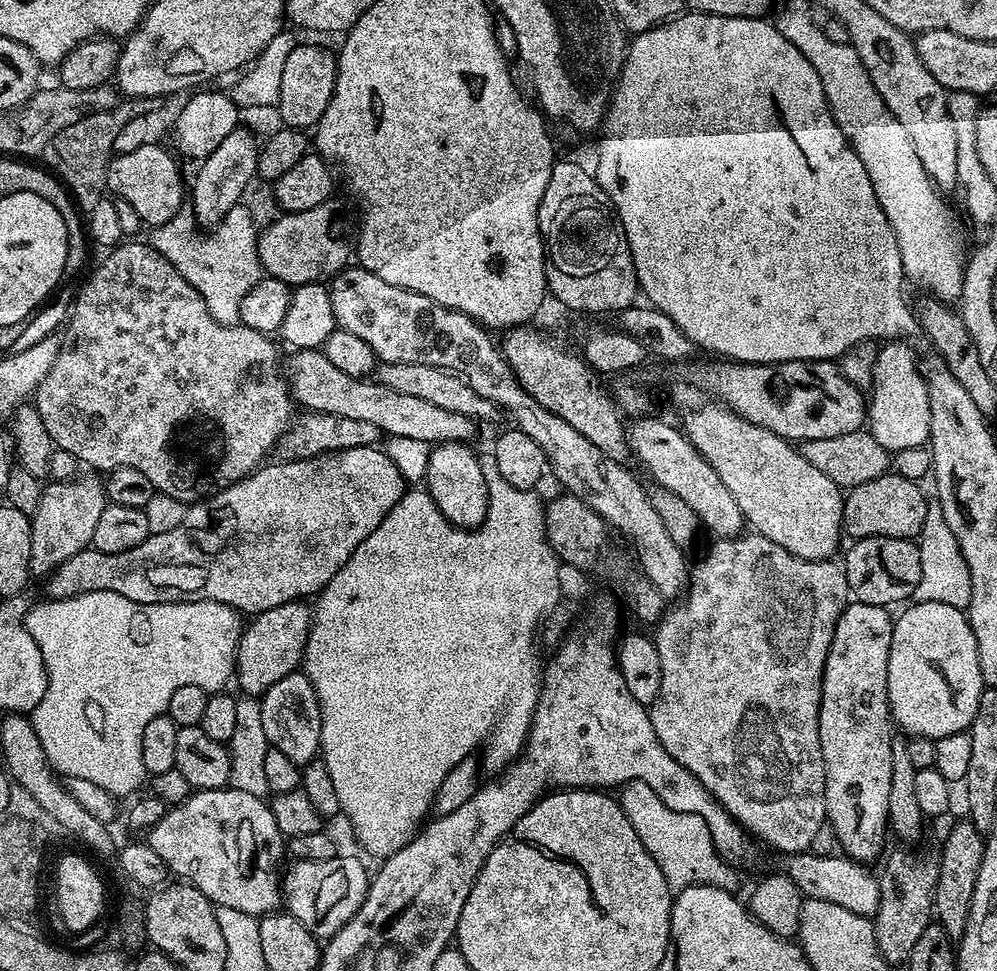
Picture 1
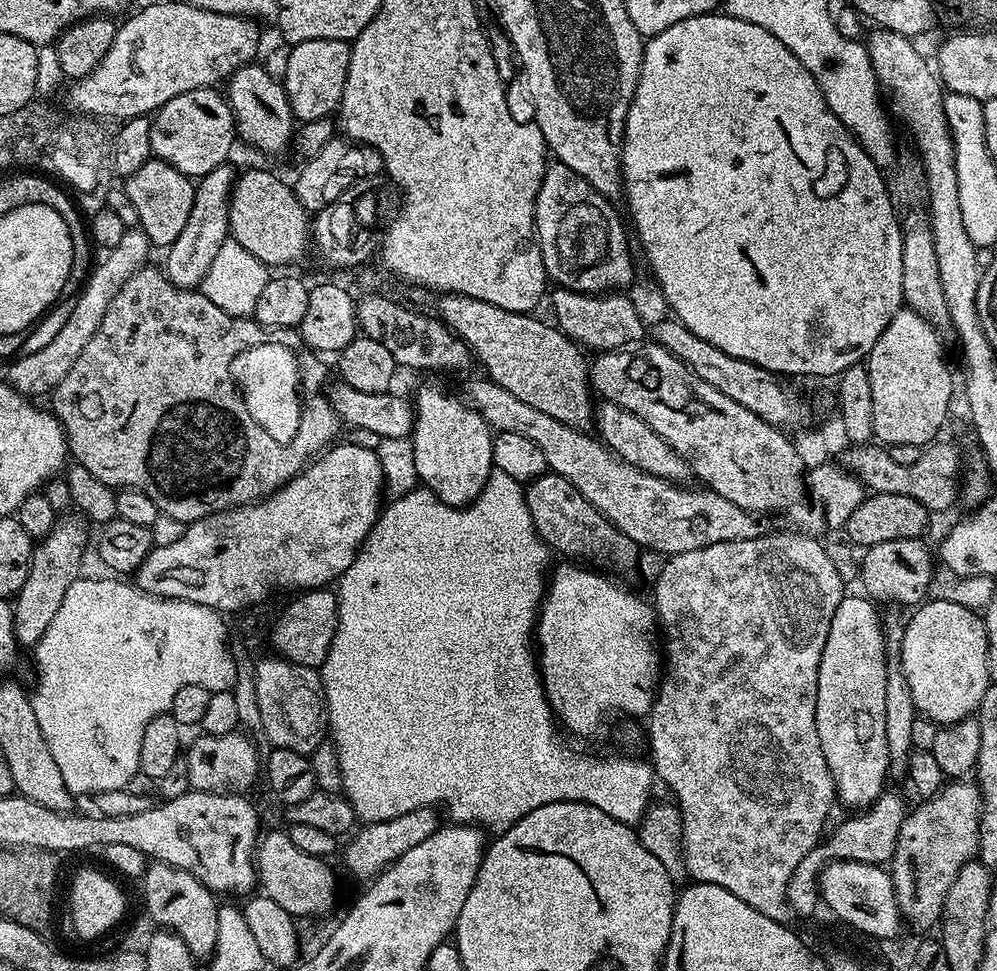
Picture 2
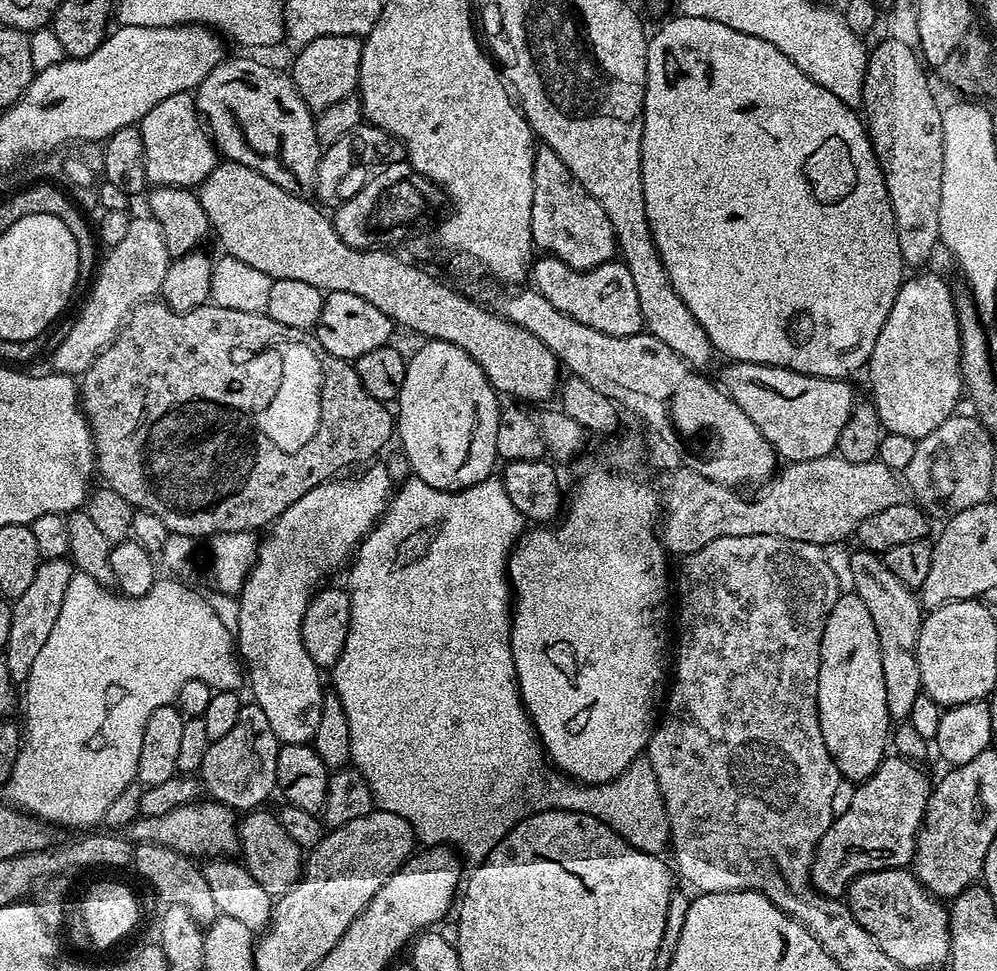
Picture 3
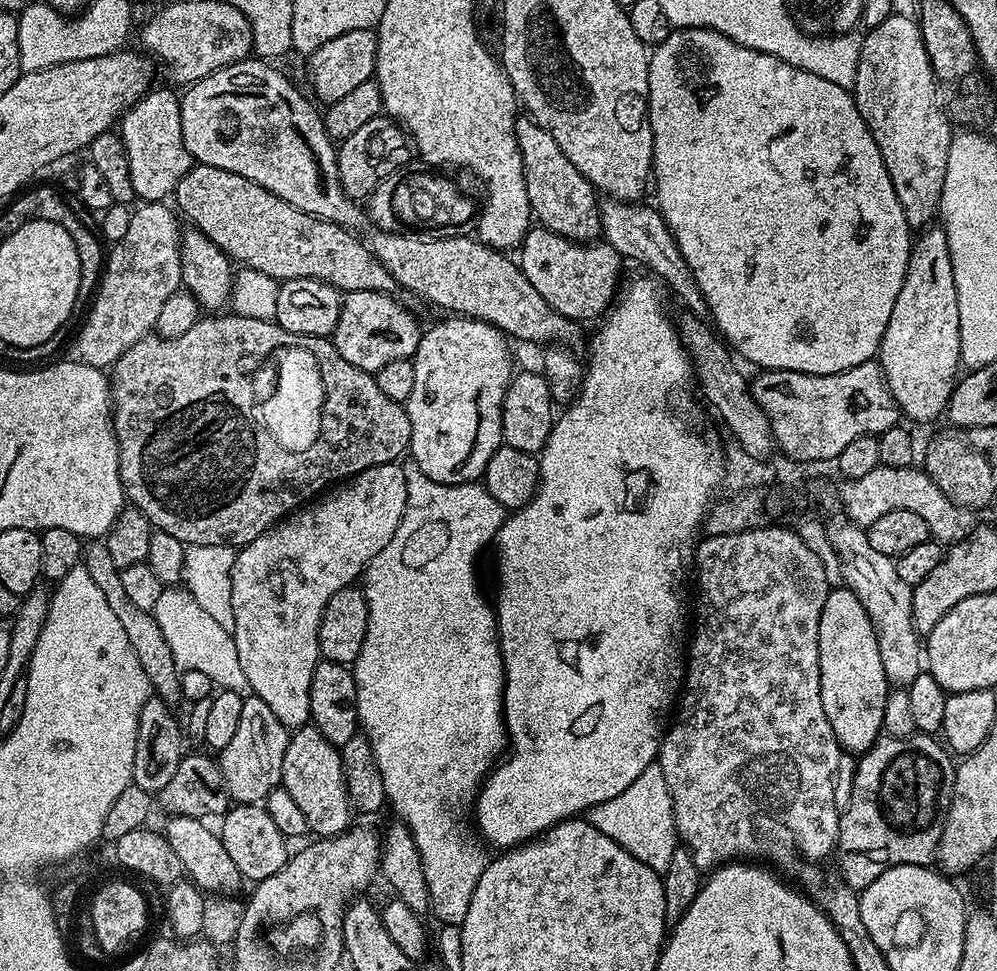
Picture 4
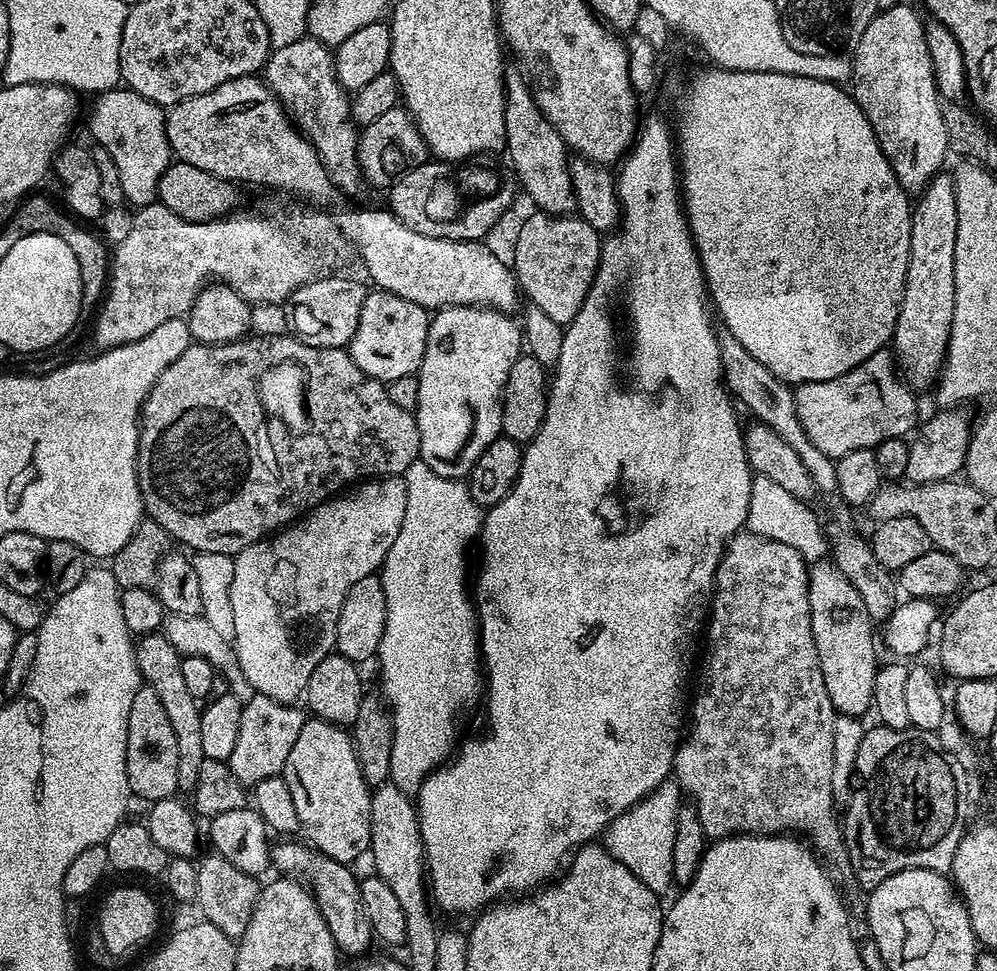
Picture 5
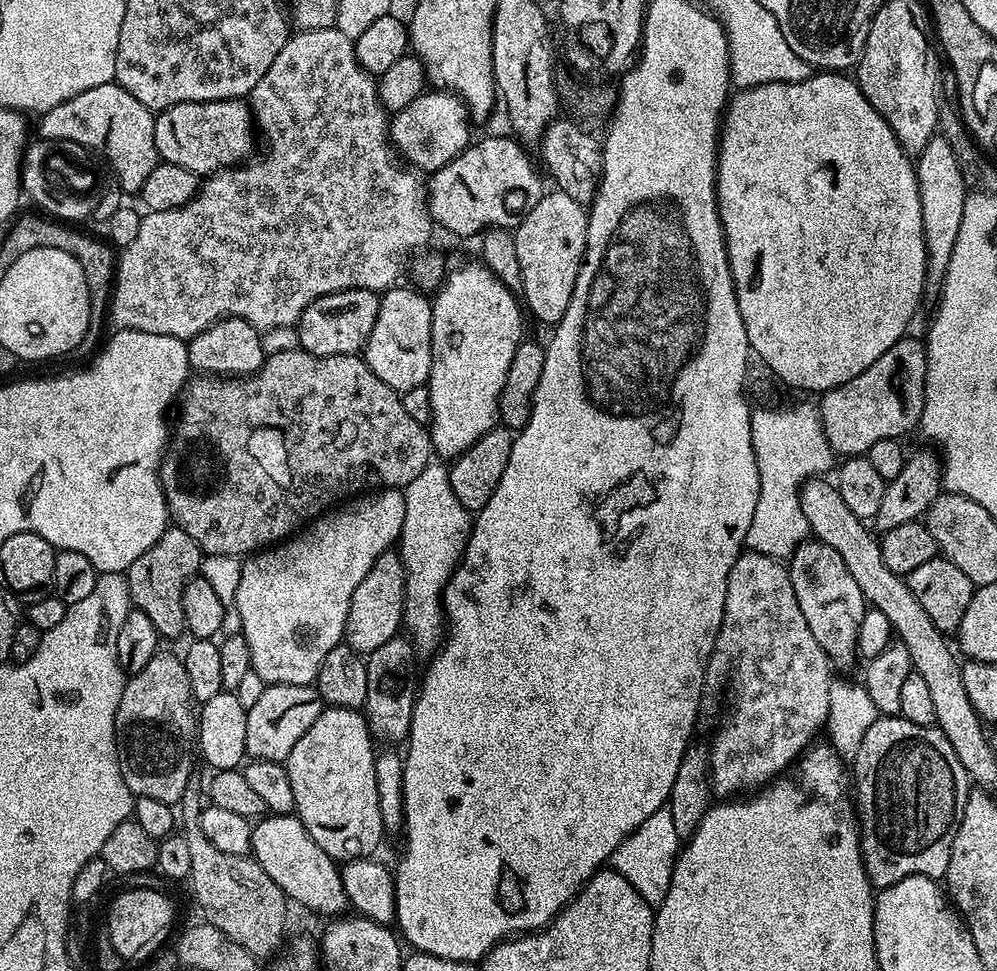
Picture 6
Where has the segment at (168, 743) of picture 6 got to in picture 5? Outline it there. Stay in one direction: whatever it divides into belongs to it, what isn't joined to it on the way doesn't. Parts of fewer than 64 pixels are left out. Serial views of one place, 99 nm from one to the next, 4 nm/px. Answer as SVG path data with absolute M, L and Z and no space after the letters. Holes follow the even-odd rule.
M141 686L130 705L126 730L126 774L128 791L145 802L166 800L178 792L178 745L166 711L152 688Z

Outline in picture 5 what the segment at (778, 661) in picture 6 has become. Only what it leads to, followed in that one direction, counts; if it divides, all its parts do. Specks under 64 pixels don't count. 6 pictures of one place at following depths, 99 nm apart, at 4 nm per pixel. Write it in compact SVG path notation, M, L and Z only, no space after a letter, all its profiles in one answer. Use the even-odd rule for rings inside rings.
M741 530L728 541L728 545L724 548L724 557L720 559L720 565L716 571L716 583L714 585L714 591L712 593L712 599L710 601L710 615L706 620L706 644L708 640L709 648L708 653L703 653L702 664L704 660L704 669L699 669L698 680L700 676L701 688L695 689L694 695L690 700L690 723L686 728L686 735L681 739L680 747L676 749L676 763L674 765L674 779L677 784L685 793L688 792L692 795L691 803L696 809L698 814L698 822L702 822L702 830L705 837L708 838L723 838L726 836L735 836L737 834L803 834L806 837L807 843L811 845L817 856L826 865L831 877L836 881L846 903L848 906L849 917L856 918L852 920L852 930L856 933L857 937L864 938L868 936L868 922L867 919L858 918L856 916L863 917L866 912L866 896L860 886L860 881L856 879L854 871L854 865L850 854L848 853L848 847L844 841L844 829L841 821L838 819L838 812L833 808L832 796L831 796L831 771L834 770L834 726L835 720L838 717L836 707L830 702L830 694L826 690L826 678L822 678L822 666L818 662L818 650L814 646L814 630L812 629L812 619L810 618L810 594L808 593L808 569L810 567L809 561L802 558L802 554L798 554L798 550L794 550L794 546L786 546L786 542L774 542L770 538L762 538L758 534L747 530Z

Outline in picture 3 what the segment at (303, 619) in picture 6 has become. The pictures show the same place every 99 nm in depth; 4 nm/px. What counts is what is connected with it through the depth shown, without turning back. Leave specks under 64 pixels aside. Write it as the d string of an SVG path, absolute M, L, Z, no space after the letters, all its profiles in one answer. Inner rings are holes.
M375 464L368 466L373 468L365 467L365 472L353 480L333 478L314 486L314 490L302 494L298 502L286 506L286 510L267 529L268 537L259 541L256 559L244 579L244 587L238 593L240 609L234 640L246 669L246 684L252 687L251 699L260 707L262 714L266 714L270 730L274 730L281 744L309 743L318 730L326 689L320 685L321 669L316 667L314 658L306 654L306 646L302 642L302 618L306 614L306 606L324 582L320 580L338 571L344 563L344 567L349 563L360 541L376 527L388 509L394 495L392 476L382 465Z

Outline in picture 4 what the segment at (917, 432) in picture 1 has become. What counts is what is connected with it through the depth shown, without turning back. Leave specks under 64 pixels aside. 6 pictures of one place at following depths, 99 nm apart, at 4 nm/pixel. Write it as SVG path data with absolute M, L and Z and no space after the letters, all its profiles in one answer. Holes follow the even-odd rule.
M932 226L927 230L921 231L919 235L913 239L912 253L908 259L908 269L906 270L906 278L902 282L902 290L898 290L898 302L894 302L894 311L890 313L890 322L886 322L886 334L882 334L882 342L880 343L880 351L878 353L878 363L884 372L884 377L888 383L890 394L894 398L894 402L900 408L901 413L905 417L908 416L912 420L936 420L945 415L948 403L952 397L952 391L956 388L958 373L961 371L960 362L960 327L958 326L958 294L954 286L954 266L950 262L950 246L946 242L946 234L943 227Z

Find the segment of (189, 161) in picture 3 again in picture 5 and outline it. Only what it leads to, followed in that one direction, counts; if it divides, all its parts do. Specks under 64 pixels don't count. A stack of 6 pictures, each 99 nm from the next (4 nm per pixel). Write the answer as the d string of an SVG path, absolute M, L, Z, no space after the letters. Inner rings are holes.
M127 86L109 88L93 100L96 101L88 116L92 140L105 147L113 158L121 182L121 197L129 205L142 209L157 199L162 174L174 160L172 147L166 138L165 109Z

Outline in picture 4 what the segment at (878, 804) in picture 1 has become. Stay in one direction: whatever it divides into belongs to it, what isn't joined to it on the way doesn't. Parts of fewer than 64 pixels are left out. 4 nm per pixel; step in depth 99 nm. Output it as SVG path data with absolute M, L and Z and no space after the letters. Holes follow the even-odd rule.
M836 586L828 593L826 606L818 622L818 654L822 682L822 710L826 710L826 718L830 718L834 738L845 753L863 754L880 739L884 731L884 711L890 685L886 678L886 670L882 670L882 654L878 654L878 638L874 634L874 626L866 610L862 610L862 602L854 598L849 588Z

